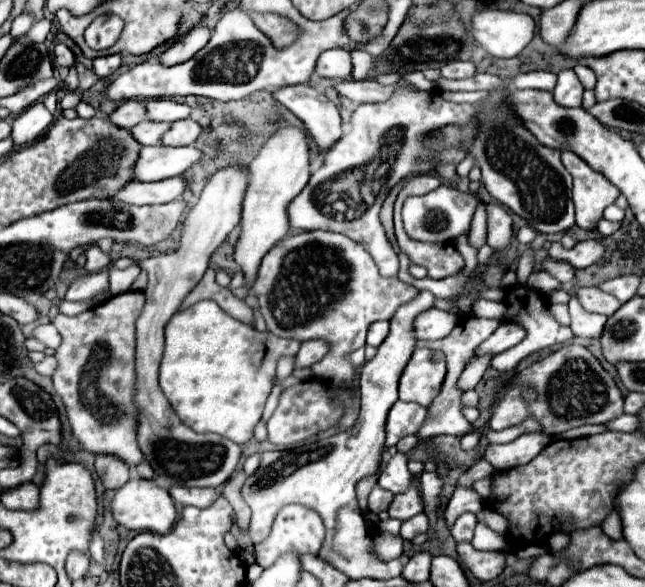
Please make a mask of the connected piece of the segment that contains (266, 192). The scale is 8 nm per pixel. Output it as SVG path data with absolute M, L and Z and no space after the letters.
M298 128L278 130L260 150L260 154L250 164L250 182L242 202L242 220L240 220L240 238L234 246L234 260L240 266L240 272L246 278L246 288L252 290L252 284L258 276L260 262L264 254L276 246L290 230L288 206L304 190L310 178L310 148L304 132Z

